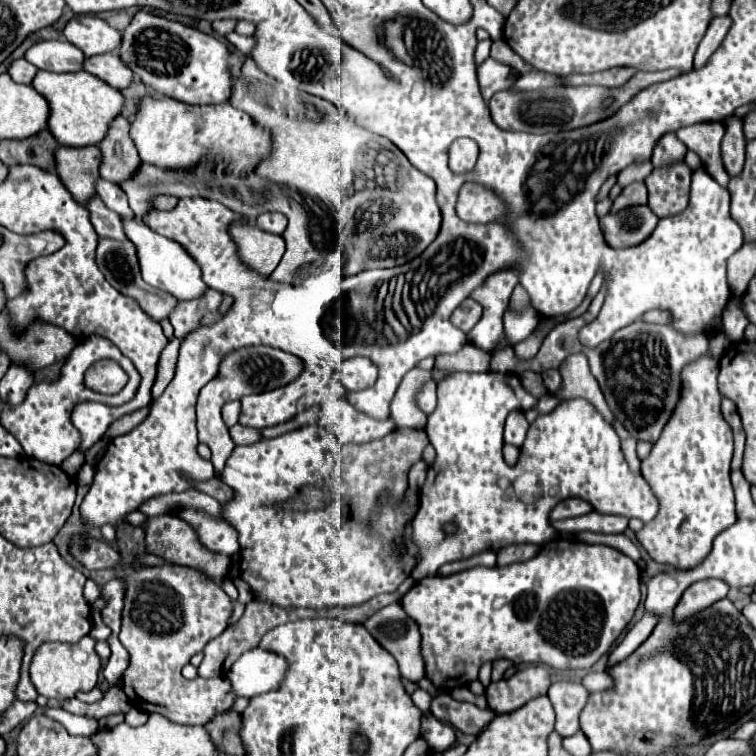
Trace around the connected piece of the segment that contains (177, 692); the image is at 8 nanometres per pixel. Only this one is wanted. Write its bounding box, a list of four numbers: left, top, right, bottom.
[115,553,237,725]

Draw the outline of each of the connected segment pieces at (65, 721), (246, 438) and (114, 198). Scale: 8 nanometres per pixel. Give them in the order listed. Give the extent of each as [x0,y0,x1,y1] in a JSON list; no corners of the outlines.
[[45,709,97,737],[229,425,261,445],[95,177,135,219]]

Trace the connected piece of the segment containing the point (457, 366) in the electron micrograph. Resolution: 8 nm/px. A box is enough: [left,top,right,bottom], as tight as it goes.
[435,347,491,373]

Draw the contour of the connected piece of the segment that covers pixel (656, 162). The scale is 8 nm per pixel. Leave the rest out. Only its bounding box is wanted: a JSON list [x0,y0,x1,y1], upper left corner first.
[651,133,687,169]

